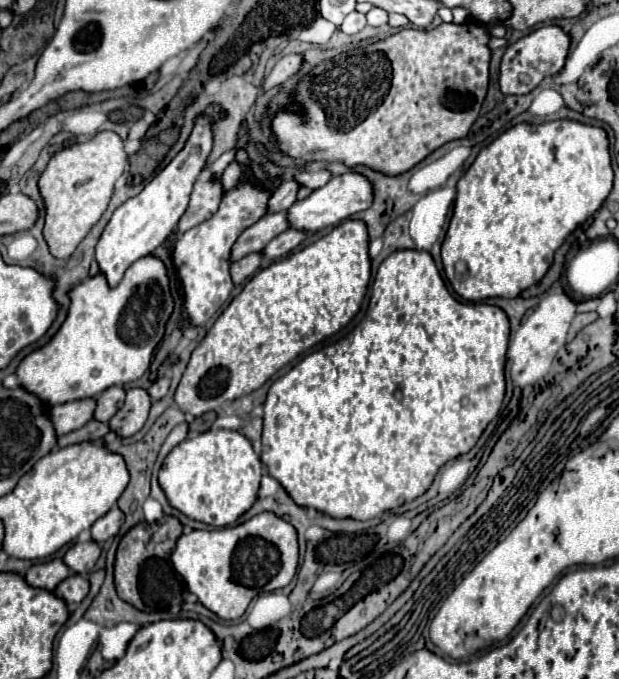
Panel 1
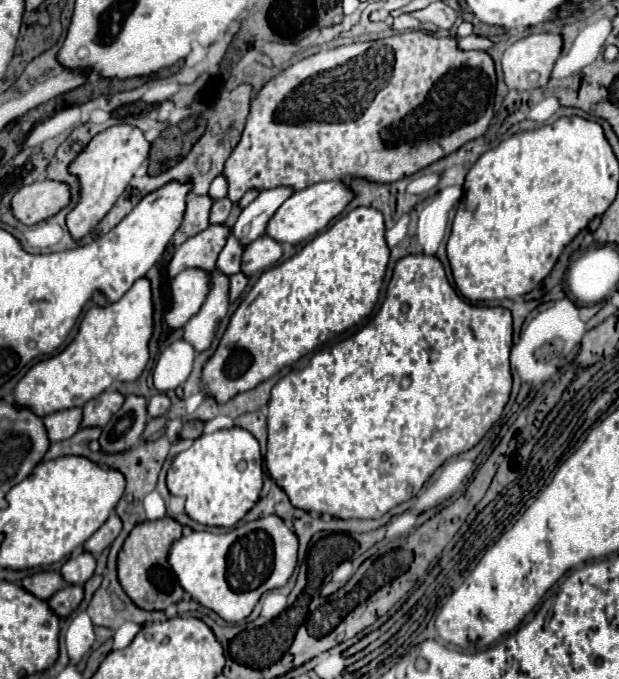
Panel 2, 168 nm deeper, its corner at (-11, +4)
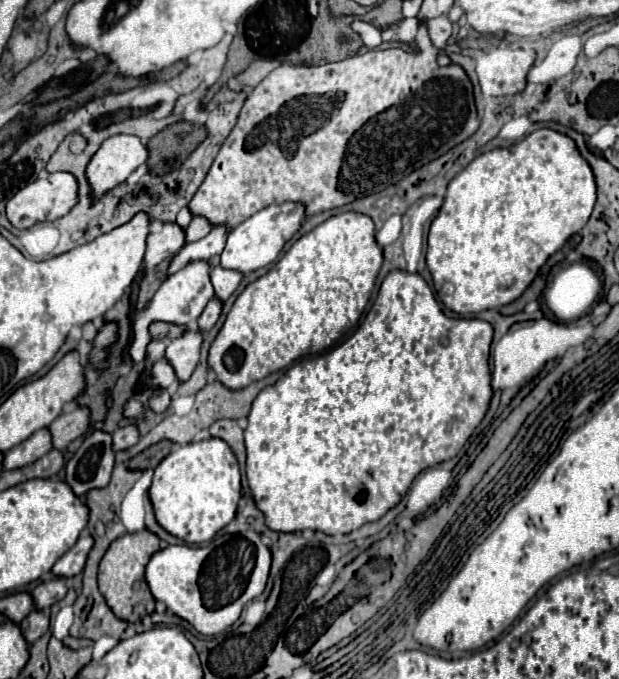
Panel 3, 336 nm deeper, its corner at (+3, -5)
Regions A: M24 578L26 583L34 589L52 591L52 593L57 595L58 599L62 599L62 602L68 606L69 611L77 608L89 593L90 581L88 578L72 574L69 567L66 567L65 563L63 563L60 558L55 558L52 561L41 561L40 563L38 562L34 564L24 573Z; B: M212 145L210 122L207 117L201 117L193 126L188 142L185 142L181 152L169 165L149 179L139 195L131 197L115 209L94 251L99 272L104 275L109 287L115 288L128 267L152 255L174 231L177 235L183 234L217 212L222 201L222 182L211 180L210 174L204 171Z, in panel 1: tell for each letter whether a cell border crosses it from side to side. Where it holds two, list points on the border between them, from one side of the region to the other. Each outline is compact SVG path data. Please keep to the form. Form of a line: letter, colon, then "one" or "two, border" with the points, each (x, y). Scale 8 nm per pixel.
A: two, border (71, 574), (65, 577), (52, 591)
B: two, border (204, 171), (192, 185), (187, 206), (178, 219), (175, 230)

